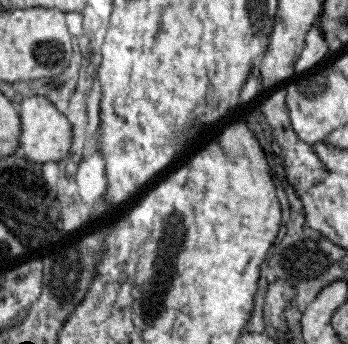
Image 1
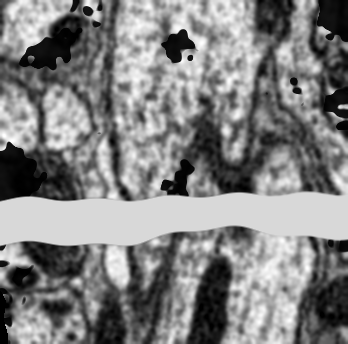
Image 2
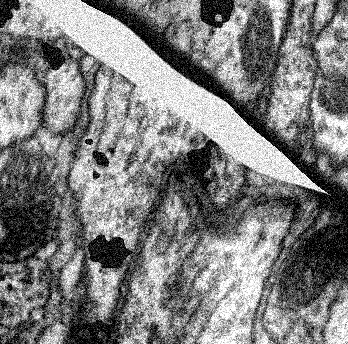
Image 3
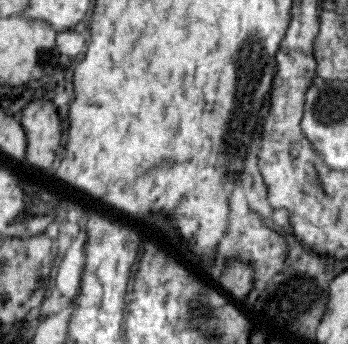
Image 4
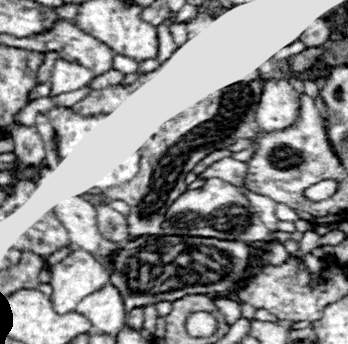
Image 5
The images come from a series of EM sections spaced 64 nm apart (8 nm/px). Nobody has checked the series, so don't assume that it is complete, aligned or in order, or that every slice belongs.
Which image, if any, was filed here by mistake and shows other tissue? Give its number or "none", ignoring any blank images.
5

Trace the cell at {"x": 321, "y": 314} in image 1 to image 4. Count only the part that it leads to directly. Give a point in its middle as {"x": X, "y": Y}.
{"x": 337, "y": 334}

